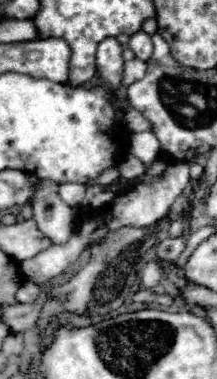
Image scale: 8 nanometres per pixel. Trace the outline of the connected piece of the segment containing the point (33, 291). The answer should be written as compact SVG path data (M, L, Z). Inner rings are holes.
M24 282L22 288L20 288L18 294L16 294L16 300L18 300L18 302L34 302L34 298L38 296L38 292L40 292L40 286L38 286L38 284Z

